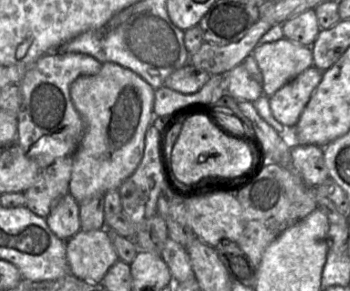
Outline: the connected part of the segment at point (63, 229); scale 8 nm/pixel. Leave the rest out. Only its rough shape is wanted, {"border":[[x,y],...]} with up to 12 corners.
{"border":[[68,193],[46,222],[58,238],[80,231],[79,203]]}

